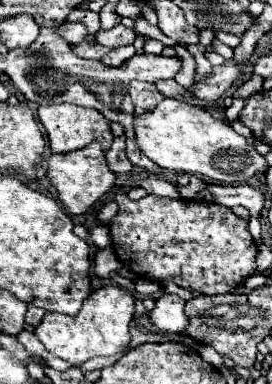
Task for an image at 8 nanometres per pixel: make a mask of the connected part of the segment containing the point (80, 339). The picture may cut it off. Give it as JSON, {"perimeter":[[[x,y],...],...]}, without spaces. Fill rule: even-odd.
{"perimeter":[[[106,285],[96,289],[86,305],[82,305],[76,317],[62,313],[46,313],[36,327],[36,337],[42,345],[56,357],[68,361],[70,365],[82,365],[92,357],[110,357],[116,355],[126,343],[130,343],[130,321],[134,315],[134,297],[116,285]]]}

